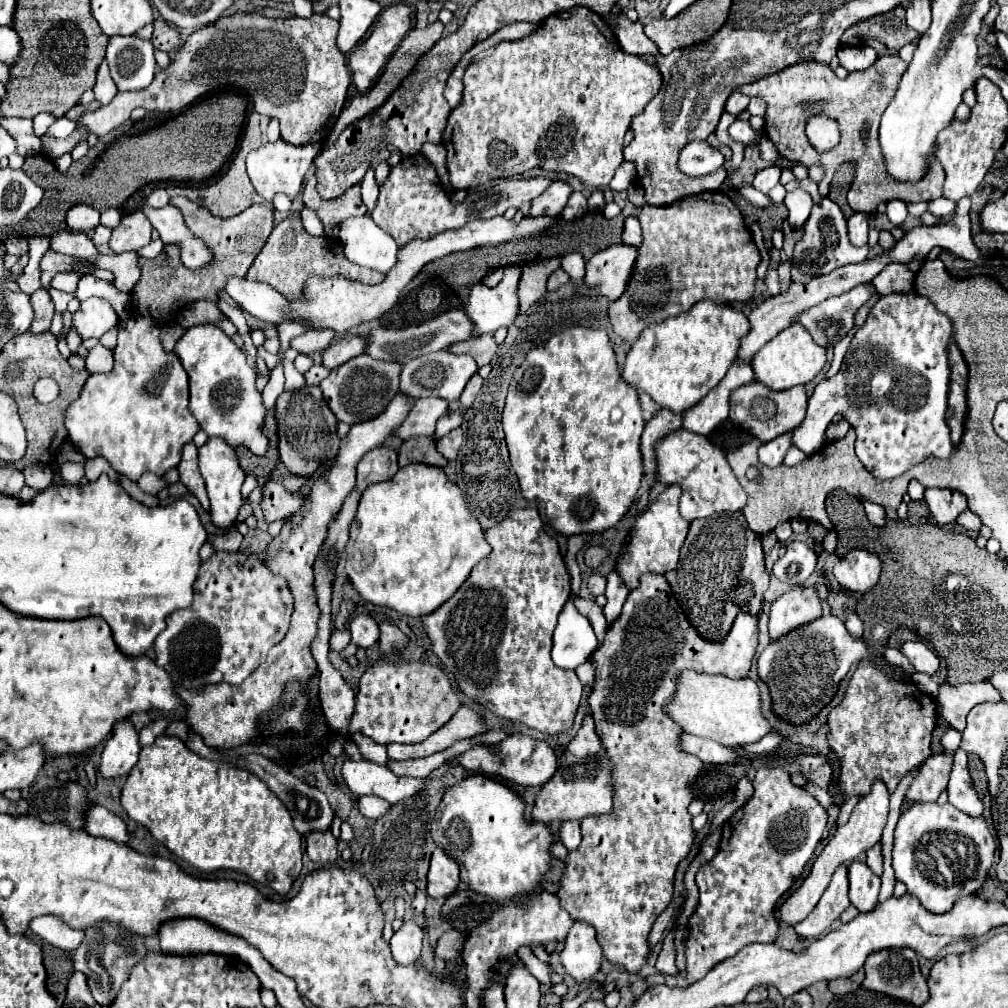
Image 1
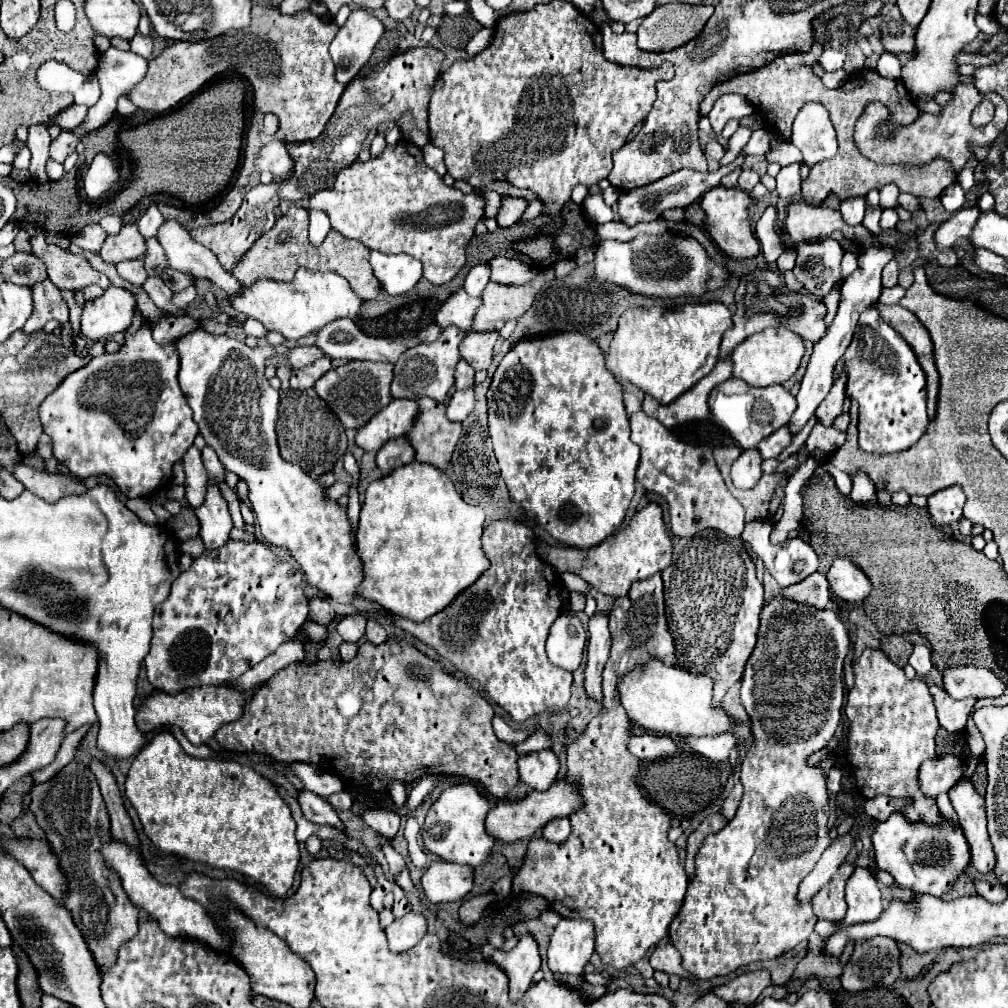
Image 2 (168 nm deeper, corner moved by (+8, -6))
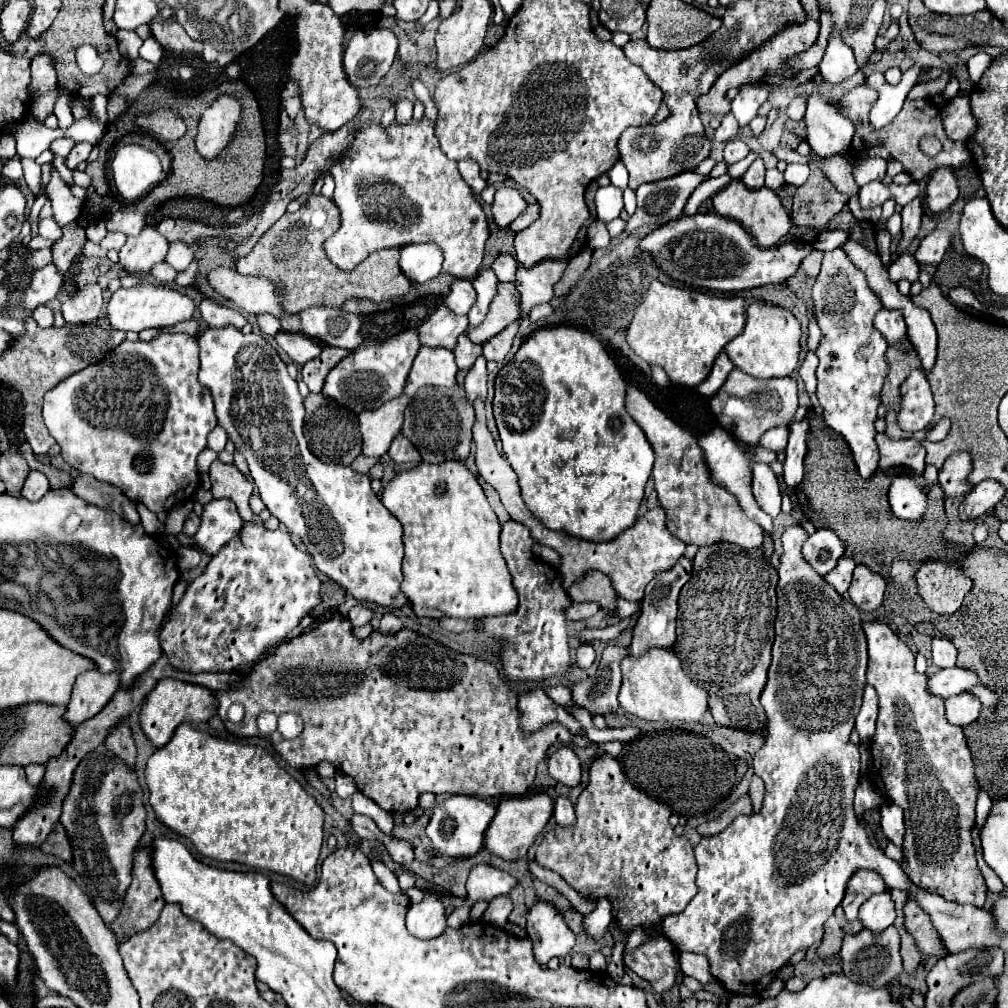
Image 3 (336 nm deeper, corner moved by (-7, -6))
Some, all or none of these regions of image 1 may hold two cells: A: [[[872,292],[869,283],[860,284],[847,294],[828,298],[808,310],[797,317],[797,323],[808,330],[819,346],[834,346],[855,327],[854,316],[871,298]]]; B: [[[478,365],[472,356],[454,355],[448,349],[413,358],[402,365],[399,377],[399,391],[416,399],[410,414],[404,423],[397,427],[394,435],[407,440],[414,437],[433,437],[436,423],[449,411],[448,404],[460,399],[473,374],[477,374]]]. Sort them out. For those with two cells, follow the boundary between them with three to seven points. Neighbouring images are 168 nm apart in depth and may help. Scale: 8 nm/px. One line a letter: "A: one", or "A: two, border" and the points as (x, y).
A: one
B: two, border (416, 399), (418, 397), (432, 396), (440, 397), (448, 402)

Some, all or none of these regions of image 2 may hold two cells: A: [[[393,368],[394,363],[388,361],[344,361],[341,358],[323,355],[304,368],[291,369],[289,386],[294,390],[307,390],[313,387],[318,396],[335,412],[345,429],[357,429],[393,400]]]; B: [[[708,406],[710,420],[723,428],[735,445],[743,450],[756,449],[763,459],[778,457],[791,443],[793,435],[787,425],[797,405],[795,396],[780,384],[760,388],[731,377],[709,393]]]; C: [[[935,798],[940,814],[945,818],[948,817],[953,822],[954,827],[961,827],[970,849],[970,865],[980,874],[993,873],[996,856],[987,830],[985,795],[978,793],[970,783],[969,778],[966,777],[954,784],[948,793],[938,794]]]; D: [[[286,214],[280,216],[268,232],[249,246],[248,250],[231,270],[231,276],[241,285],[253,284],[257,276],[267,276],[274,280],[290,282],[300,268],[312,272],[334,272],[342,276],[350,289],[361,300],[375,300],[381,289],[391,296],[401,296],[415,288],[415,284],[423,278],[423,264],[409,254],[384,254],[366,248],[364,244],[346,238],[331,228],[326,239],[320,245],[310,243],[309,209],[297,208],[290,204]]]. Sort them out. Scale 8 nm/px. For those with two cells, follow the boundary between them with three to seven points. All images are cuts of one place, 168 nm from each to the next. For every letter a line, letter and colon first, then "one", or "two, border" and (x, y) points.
A: two, border (345, 363), (328, 369), (313, 384), (313, 387)
B: two, border (786, 426), (782, 425), (775, 429), (755, 448)
C: two, border (948, 793), (950, 804), (957, 816), (959, 826)
D: two, border (369, 250), (368, 261), (372, 273), (381, 288)

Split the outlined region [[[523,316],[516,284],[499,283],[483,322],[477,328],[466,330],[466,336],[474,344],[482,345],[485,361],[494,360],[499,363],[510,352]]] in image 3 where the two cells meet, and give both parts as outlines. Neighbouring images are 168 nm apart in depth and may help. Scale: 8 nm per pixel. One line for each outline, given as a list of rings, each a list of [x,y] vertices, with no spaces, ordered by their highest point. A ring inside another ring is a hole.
[[[514,282],[499,283],[495,298],[489,303],[487,315],[477,328],[466,330],[466,336],[474,344],[483,345],[499,334],[509,324],[520,321],[524,312],[520,309],[520,293]]]
[[[515,321],[509,324],[507,328],[503,329],[499,334],[487,340],[487,343],[482,345],[483,357],[485,361],[501,362],[509,353],[513,345],[513,338],[519,329],[520,321]]]

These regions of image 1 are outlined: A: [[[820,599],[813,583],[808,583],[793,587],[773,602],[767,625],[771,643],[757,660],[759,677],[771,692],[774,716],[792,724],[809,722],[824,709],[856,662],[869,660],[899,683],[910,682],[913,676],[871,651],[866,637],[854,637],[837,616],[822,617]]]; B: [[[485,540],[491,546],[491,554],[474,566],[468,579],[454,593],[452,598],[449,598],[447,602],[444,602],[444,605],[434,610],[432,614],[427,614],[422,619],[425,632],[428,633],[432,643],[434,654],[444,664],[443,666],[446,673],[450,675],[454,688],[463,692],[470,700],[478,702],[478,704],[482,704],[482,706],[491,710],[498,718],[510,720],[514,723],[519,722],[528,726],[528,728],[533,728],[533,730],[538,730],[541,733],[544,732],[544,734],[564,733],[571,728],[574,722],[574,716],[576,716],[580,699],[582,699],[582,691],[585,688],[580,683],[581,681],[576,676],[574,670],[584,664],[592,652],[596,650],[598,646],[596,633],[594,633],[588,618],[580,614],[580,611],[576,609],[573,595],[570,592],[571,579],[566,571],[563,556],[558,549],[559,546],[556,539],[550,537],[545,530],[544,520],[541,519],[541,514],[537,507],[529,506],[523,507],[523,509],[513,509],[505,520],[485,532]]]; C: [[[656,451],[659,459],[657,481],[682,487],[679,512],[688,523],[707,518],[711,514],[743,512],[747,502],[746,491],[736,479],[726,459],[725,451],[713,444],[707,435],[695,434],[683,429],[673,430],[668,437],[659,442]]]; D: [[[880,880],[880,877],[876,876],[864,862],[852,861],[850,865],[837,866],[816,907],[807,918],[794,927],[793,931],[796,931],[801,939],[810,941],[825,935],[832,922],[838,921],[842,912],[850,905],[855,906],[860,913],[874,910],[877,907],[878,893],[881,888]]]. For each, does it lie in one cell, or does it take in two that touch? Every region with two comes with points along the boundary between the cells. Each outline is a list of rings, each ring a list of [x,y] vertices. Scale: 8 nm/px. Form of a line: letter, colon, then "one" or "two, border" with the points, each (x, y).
A: two, border (821, 617), (802, 625), (782, 639), (771, 642)
B: two, border (570, 594), (556, 618), (552, 632), (550, 656), (560, 668), (573, 671)
C: one
D: two, border (847, 865), (847, 896), (851, 904)

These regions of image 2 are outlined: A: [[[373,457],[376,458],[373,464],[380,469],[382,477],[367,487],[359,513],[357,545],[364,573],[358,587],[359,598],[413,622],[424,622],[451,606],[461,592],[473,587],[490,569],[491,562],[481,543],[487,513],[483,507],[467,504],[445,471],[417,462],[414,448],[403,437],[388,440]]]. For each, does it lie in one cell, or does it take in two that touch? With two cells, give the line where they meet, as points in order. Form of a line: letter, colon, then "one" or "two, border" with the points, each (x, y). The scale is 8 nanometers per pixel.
A: two, border (415, 459), (398, 467), (382, 475)

